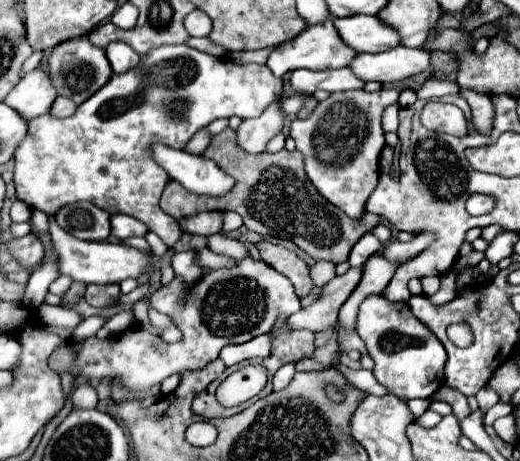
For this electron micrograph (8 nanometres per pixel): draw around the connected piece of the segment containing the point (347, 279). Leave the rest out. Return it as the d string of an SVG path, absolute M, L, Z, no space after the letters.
M350 268L344 276L332 278L328 284L322 286L320 296L308 304L302 306L298 312L294 312L288 318L288 328L306 328L314 334L324 332L336 324L338 310L350 296L350 292L360 282L360 268Z

